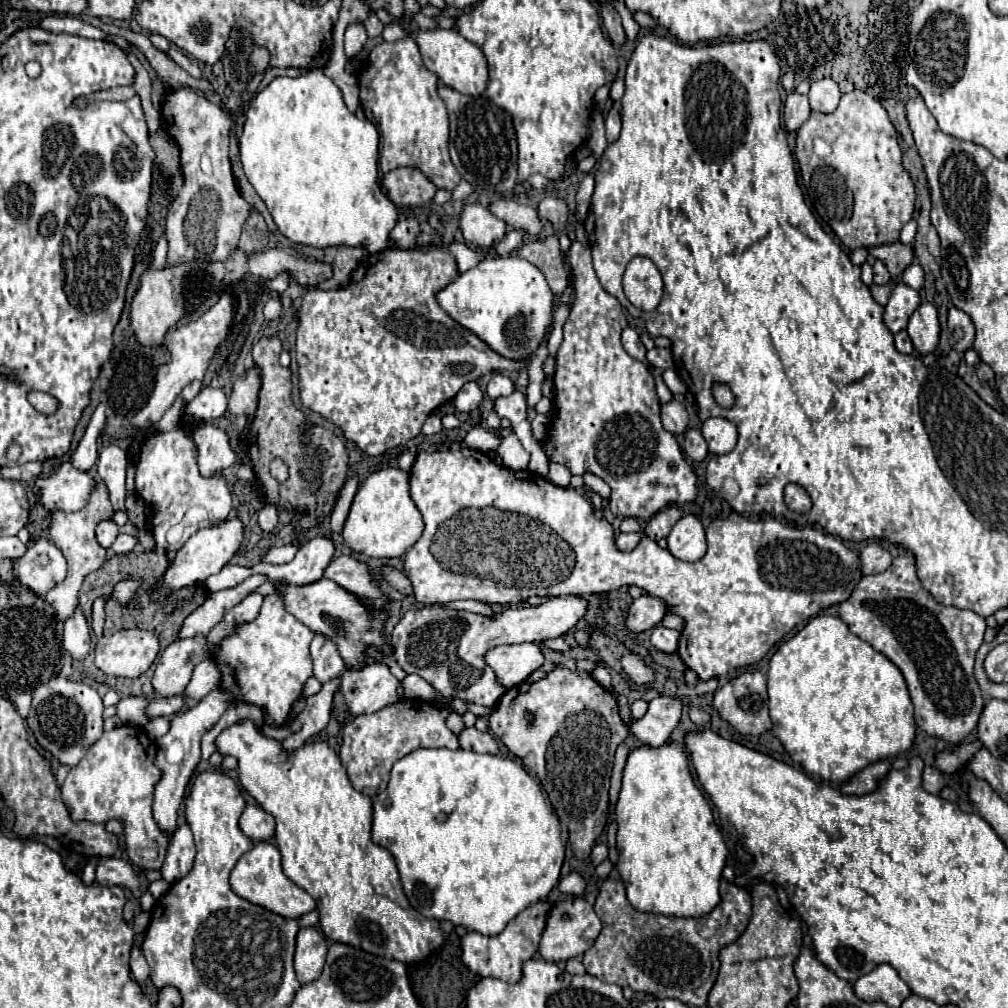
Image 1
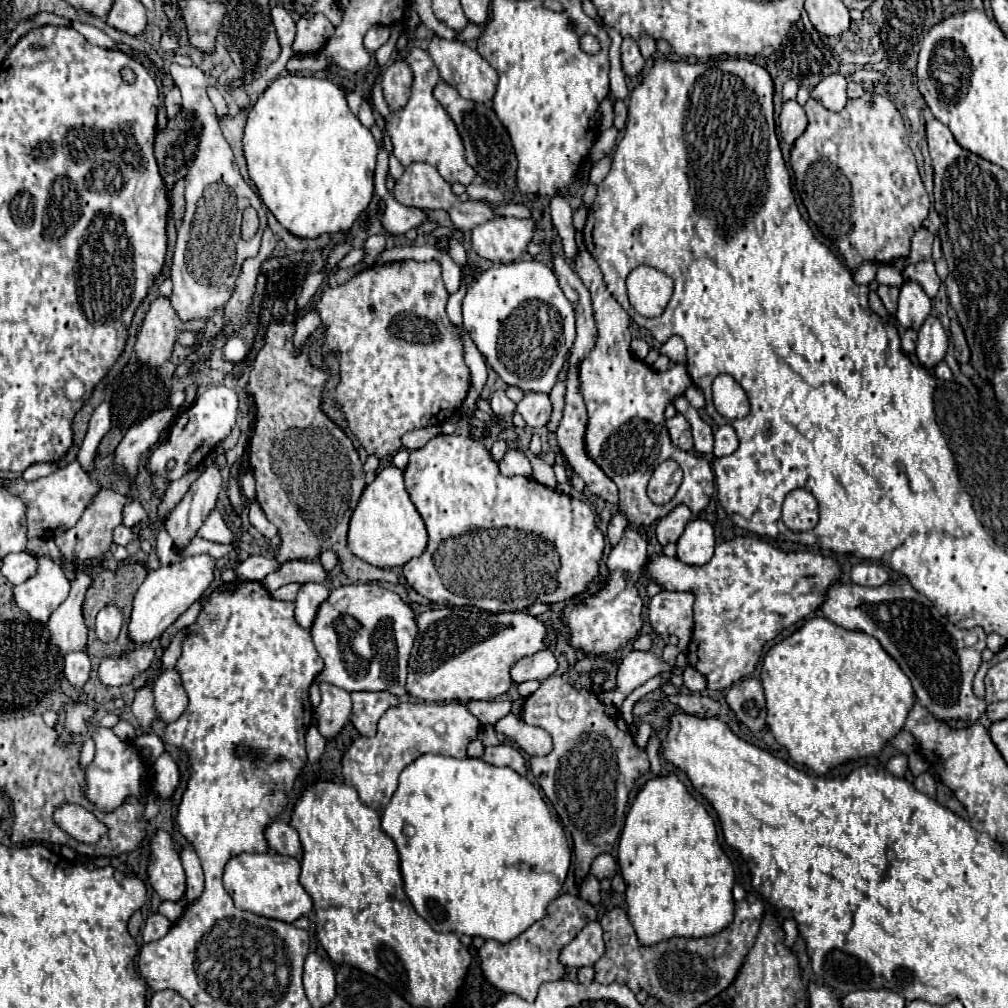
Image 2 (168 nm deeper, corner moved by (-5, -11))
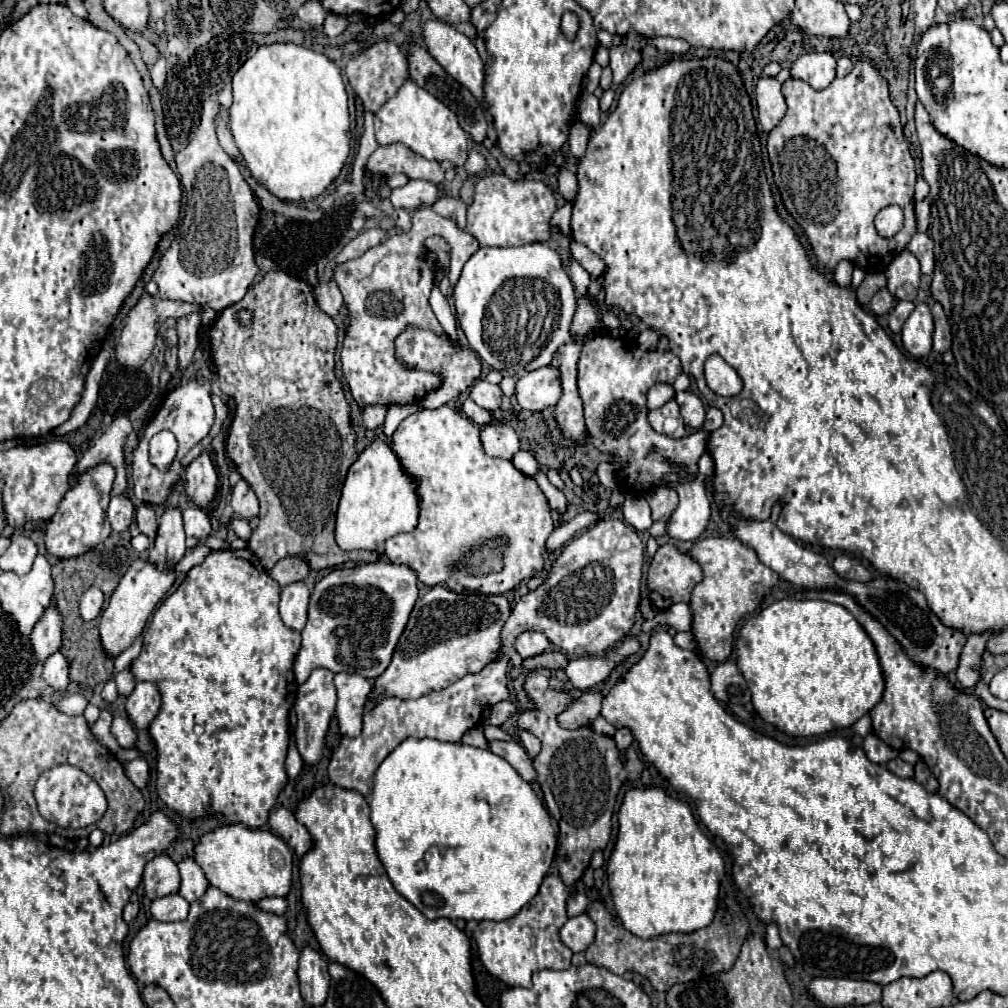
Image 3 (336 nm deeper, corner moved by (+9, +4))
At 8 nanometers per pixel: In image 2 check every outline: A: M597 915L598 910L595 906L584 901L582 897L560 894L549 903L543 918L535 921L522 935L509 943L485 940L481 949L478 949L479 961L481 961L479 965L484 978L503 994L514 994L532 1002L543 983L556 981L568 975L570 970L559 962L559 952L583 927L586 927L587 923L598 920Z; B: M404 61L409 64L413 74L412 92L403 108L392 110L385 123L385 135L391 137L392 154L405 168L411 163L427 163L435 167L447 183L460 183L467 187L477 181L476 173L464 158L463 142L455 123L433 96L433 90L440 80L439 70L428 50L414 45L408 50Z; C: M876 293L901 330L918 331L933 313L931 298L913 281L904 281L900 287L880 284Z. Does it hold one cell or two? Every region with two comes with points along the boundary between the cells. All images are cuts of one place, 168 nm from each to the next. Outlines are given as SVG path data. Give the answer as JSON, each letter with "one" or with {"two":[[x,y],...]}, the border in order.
{"A":"one","B":"one","C":{"two":[[900,287],[896,309],[892,318]]}}

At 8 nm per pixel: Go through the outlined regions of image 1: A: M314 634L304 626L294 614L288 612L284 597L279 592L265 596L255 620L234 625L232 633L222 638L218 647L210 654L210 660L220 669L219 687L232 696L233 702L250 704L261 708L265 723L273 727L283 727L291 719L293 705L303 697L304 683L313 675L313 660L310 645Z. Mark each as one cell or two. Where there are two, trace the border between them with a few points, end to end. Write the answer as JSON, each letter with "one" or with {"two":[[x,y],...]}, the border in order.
{"A":"one"}

